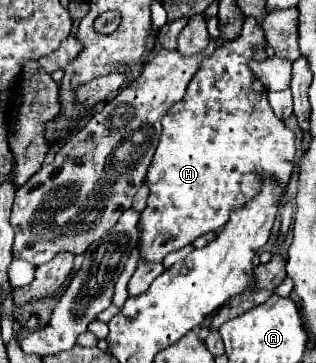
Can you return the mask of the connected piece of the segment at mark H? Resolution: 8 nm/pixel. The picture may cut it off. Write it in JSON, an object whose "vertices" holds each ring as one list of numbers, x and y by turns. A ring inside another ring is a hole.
{"vertices":[[247,17,241,37,223,43,215,53,201,61,201,67,193,75,185,97,163,117,163,133,153,155,153,163,147,171,149,201,139,221,141,259,161,261,167,253,193,243,199,235,219,231,233,211,241,209,259,193,261,177,273,177,281,185,289,183,295,157,295,135,279,117,275,117,273,109,269,107,265,87,253,77,247,65,253,59,253,47,263,43,265,33,261,25,253,17]]}

